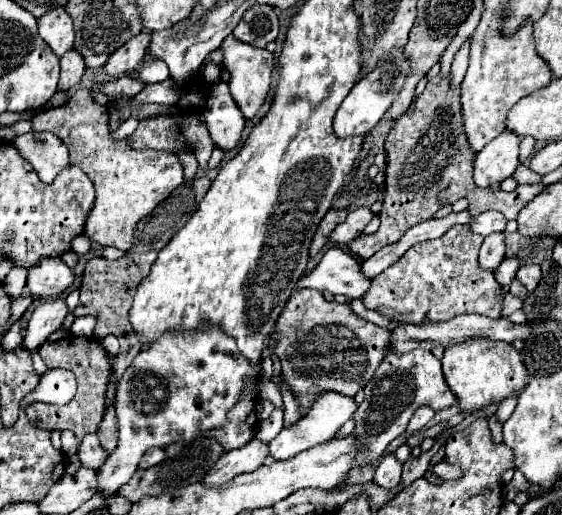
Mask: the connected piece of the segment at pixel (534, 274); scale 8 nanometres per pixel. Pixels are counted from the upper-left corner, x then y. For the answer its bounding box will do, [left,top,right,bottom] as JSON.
[516,264,540,292]

